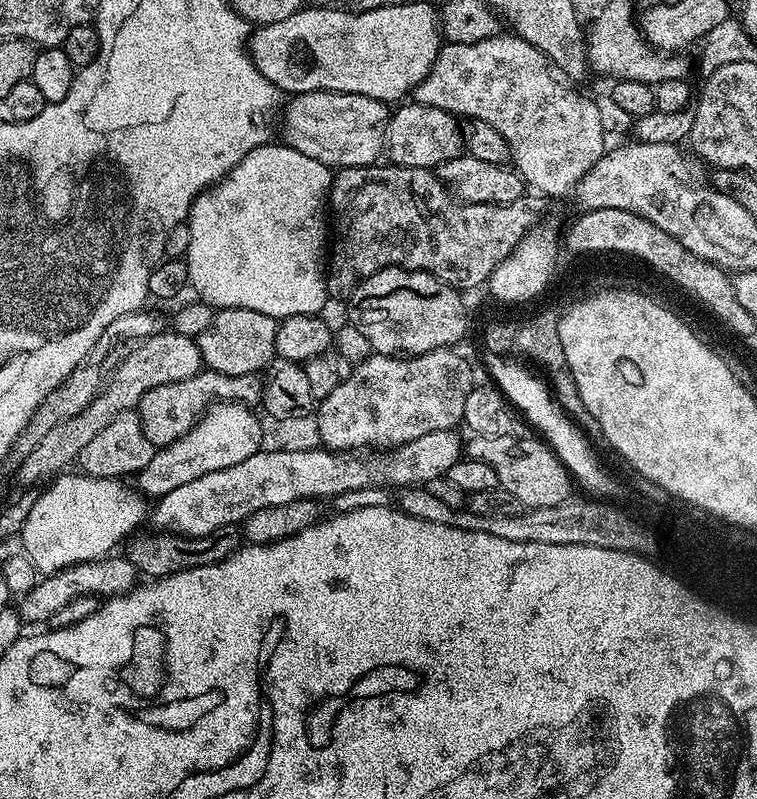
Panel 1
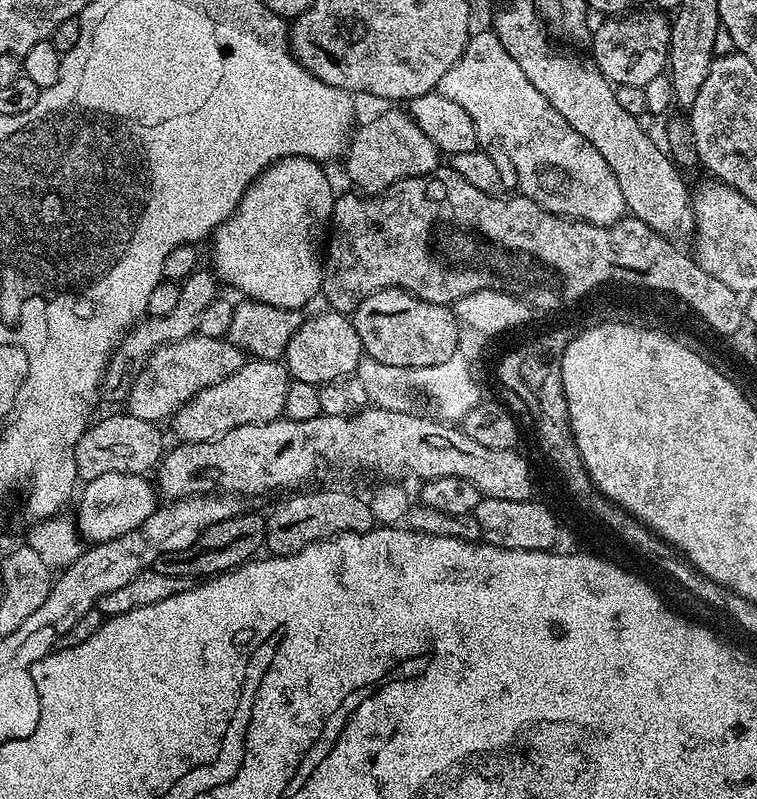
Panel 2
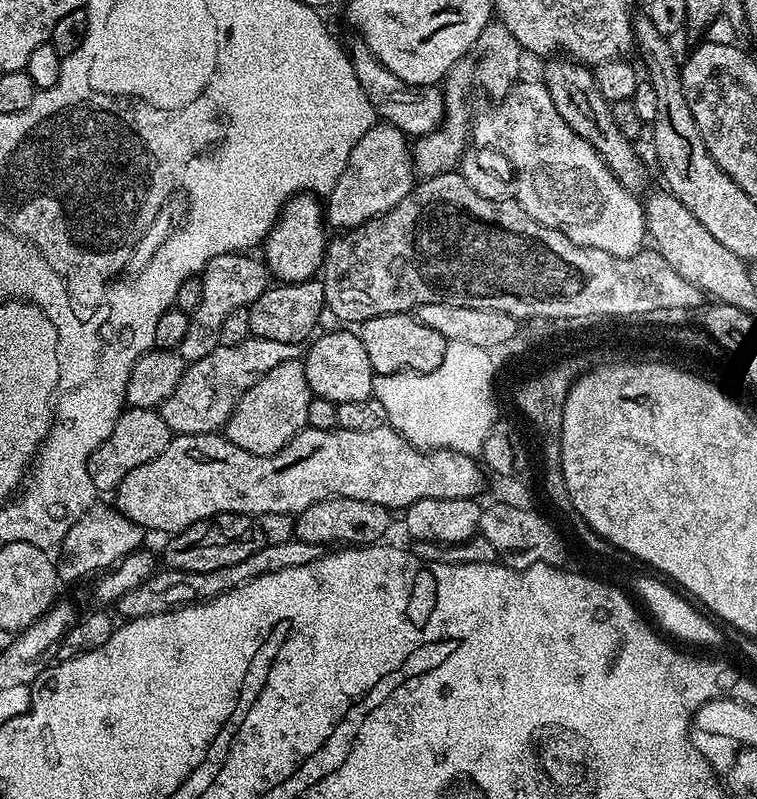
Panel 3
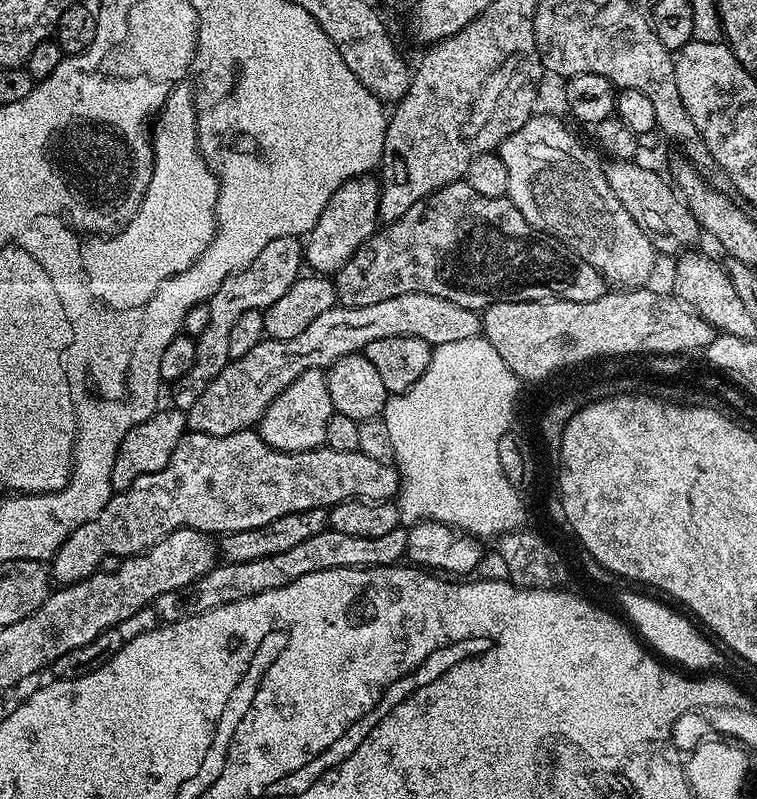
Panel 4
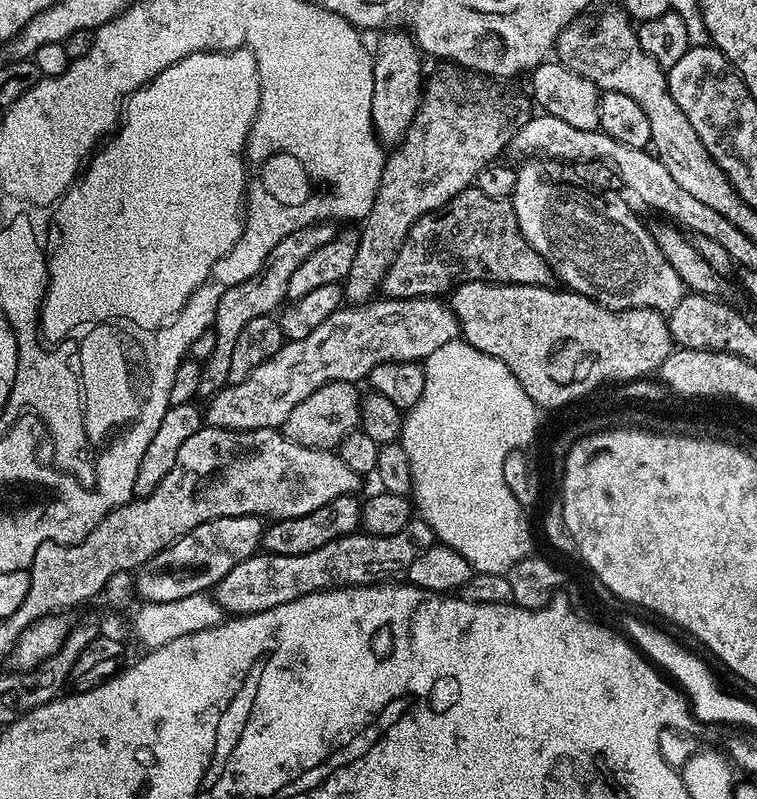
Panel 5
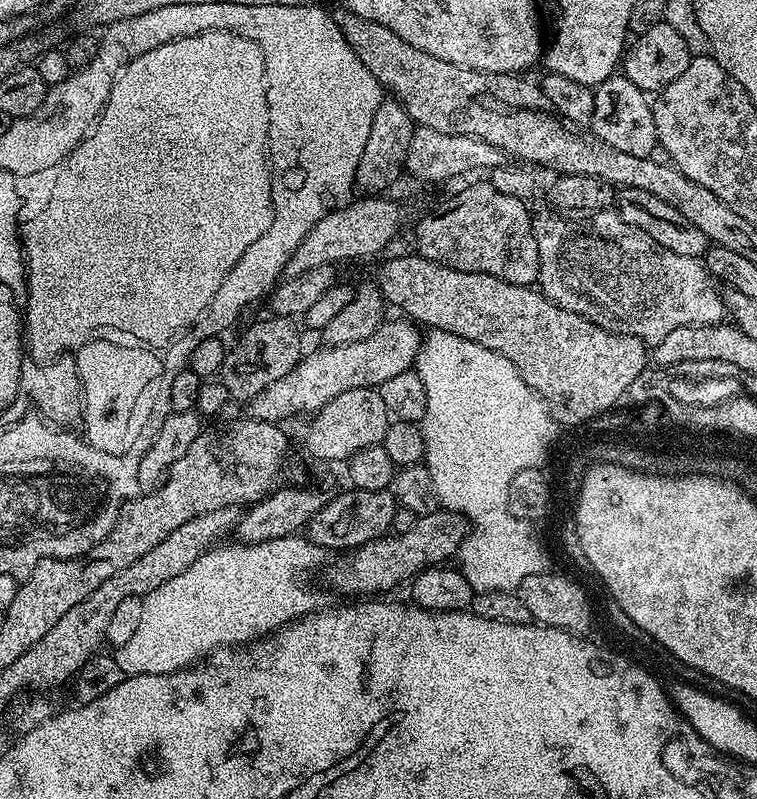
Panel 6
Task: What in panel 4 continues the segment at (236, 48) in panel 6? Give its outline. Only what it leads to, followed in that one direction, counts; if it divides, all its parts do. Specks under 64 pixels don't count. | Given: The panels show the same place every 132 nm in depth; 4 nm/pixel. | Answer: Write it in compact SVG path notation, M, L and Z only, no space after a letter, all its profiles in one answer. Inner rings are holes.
M173 87L154 120L150 184L135 215L114 238L88 245L87 266L93 288L111 304L128 307L147 299L156 284L174 278L191 266L188 260L216 236L216 203L220 183L200 153L196 137L194 92Z

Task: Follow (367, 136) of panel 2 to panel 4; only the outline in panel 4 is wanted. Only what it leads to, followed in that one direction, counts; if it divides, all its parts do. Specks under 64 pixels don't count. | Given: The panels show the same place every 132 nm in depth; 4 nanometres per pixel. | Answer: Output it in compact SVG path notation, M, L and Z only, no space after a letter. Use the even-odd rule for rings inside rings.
M371 175L355 176L352 180L347 180L340 186L335 194L330 198L326 210L322 210L322 218L314 226L314 230L309 232L306 243L303 245L303 263L308 264L313 273L316 274L335 274L350 262L352 257L362 245L367 244L378 231L378 221L380 220L380 182L379 179Z

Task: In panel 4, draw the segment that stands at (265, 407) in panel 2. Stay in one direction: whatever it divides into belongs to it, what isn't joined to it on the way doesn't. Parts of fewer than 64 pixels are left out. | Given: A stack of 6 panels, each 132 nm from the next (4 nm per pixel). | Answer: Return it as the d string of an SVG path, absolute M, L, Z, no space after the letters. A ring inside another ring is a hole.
M311 368L303 372L298 378L294 378L294 382L290 382L290 386L286 386L286 390L282 390L282 394L278 394L278 398L274 398L274 402L270 402L270 406L260 418L258 431L261 438L271 448L277 448L279 452L309 452L312 448L318 448L324 444L326 422L330 422L332 413L325 369Z

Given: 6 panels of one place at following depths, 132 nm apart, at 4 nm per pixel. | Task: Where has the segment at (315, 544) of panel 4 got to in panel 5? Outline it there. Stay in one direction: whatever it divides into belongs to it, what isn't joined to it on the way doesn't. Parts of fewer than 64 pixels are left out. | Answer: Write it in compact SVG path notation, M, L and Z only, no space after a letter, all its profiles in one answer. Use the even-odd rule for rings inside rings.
M413 518L398 534L389 536L369 536L357 530L350 536L343 536L334 542L326 542L326 546L318 546L318 550L310 550L310 554L274 554L257 551L256 555L246 558L246 562L238 562L226 578L218 581L214 596L229 613L235 616L248 616L252 612L270 610L274 606L282 606L282 602L294 602L294 598L302 598L306 594L326 592L330 588L357 588L363 584L386 584L396 582L407 573L410 562L418 558L434 543L432 528L419 518Z

